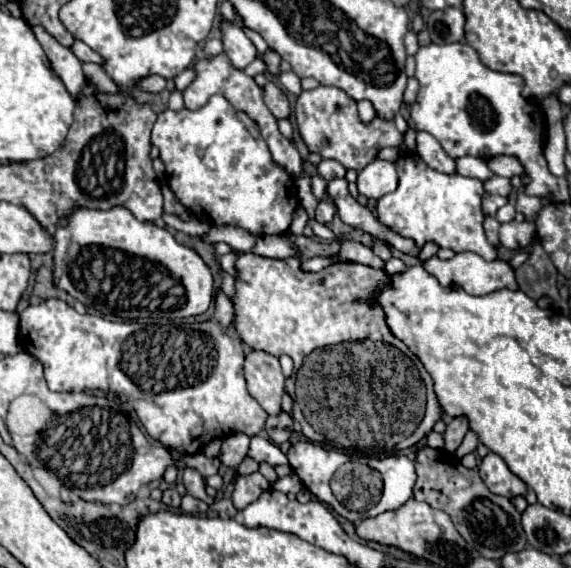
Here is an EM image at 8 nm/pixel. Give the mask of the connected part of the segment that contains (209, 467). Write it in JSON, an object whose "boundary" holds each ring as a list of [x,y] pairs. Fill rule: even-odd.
{"boundary":[[[194,454],[194,456],[186,456],[184,458],[184,466],[192,466],[196,468],[204,478],[212,476],[218,472],[218,466],[220,466],[220,460],[218,458],[206,458],[204,454]]]}

